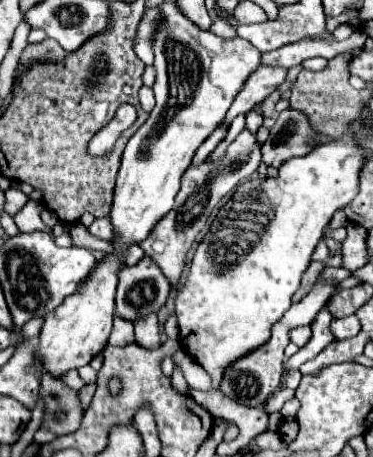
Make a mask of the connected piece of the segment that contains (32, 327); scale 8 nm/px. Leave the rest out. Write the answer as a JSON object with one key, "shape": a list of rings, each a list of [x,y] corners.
{"shape":[[[33,317],[29,323],[25,323],[25,329],[21,329],[21,335],[27,339],[33,339],[39,335],[41,327],[43,327],[43,317]]]}

